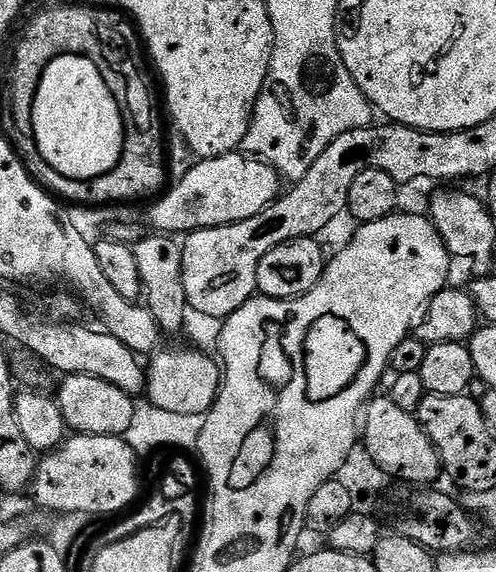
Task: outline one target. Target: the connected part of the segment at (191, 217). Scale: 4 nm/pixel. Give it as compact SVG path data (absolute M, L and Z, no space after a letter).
M241 150L229 152L223 156L208 156L199 159L192 166L192 170L184 174L184 178L173 181L151 203L155 203L150 208L150 224L154 227L151 229L158 234L174 234L170 232L189 234L199 232L201 228L219 228L225 224L244 222L244 218L256 218L256 214L260 214L273 200L278 199L283 191L281 183L283 184L283 181L271 164L265 164L258 157L248 156Z

